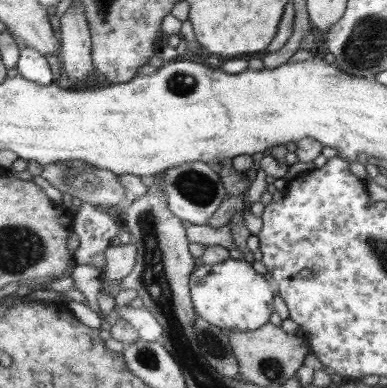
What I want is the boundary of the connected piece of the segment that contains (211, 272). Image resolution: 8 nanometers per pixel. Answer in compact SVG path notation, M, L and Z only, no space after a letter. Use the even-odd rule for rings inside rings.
M228 258L214 265L198 263L189 277L189 290L195 313L222 331L260 329L269 323L274 312L276 292L270 290L267 278L255 272L253 266L244 260Z

